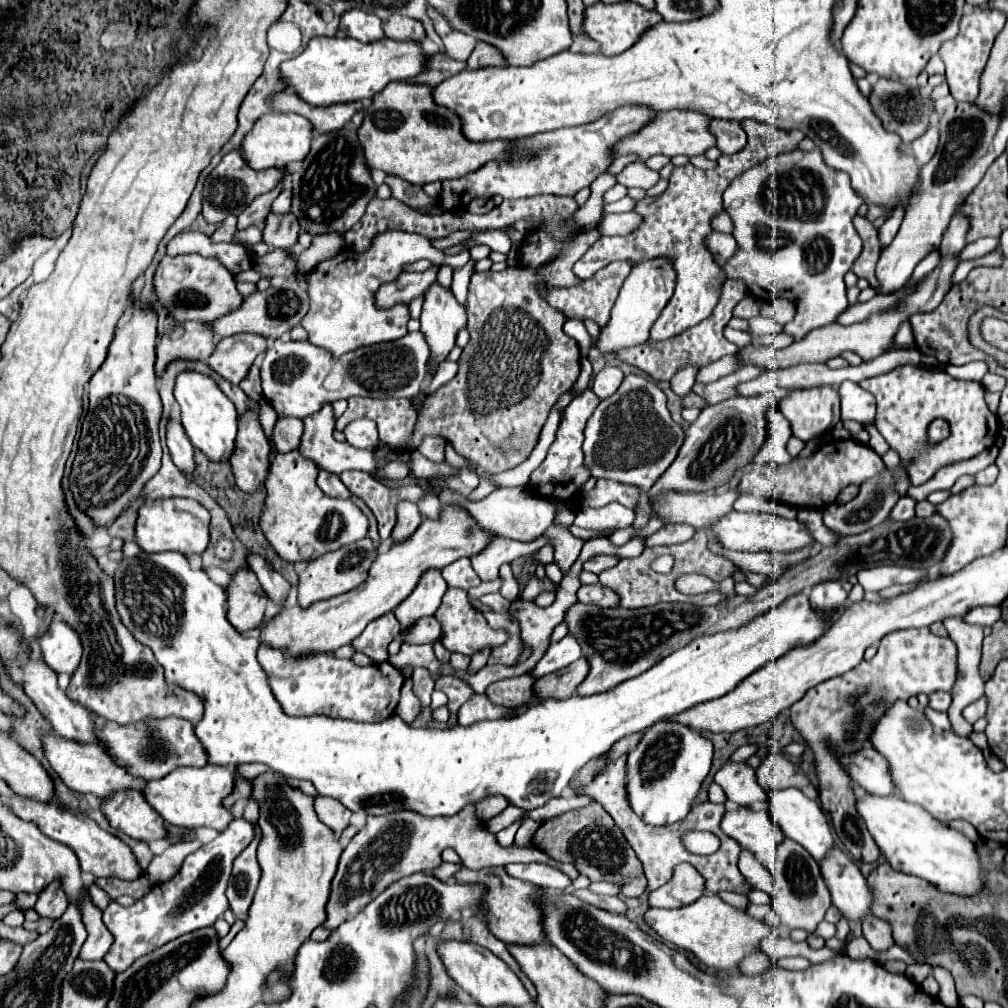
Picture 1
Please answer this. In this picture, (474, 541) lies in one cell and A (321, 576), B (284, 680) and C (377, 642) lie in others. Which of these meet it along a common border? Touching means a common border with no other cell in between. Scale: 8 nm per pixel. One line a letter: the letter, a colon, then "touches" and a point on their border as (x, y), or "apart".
A: touches (343, 592)
B: touches (294, 653)
C: touches (368, 623)

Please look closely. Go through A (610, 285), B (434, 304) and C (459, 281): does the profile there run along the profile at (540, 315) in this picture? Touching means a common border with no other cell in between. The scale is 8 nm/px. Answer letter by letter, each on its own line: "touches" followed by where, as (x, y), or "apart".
A: touches (558, 286)
B: touches (466, 316)
C: touches (467, 288)

